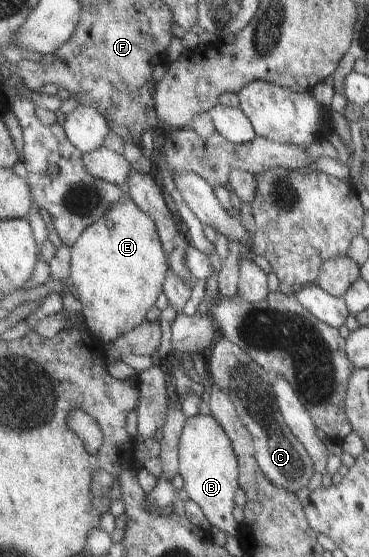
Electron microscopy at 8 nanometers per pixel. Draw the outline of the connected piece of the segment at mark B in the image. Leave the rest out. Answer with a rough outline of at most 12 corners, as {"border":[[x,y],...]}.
{"border":[[215,417],[187,418],[178,441],[182,496],[233,538],[240,488]]}

